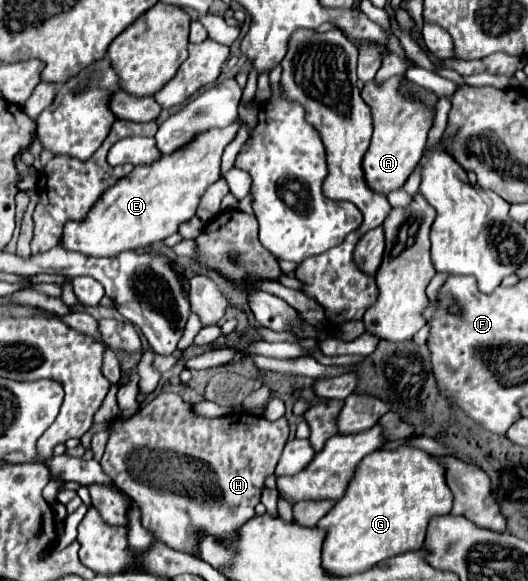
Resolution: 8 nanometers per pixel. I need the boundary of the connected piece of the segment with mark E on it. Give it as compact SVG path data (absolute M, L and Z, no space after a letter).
M234 121L222 129L206 129L182 149L162 155L160 161L134 167L100 197L84 221L66 223L62 247L92 257L114 257L120 251L142 249L178 233L178 227L194 217L204 191L222 177L222 153L240 127L242 123Z

